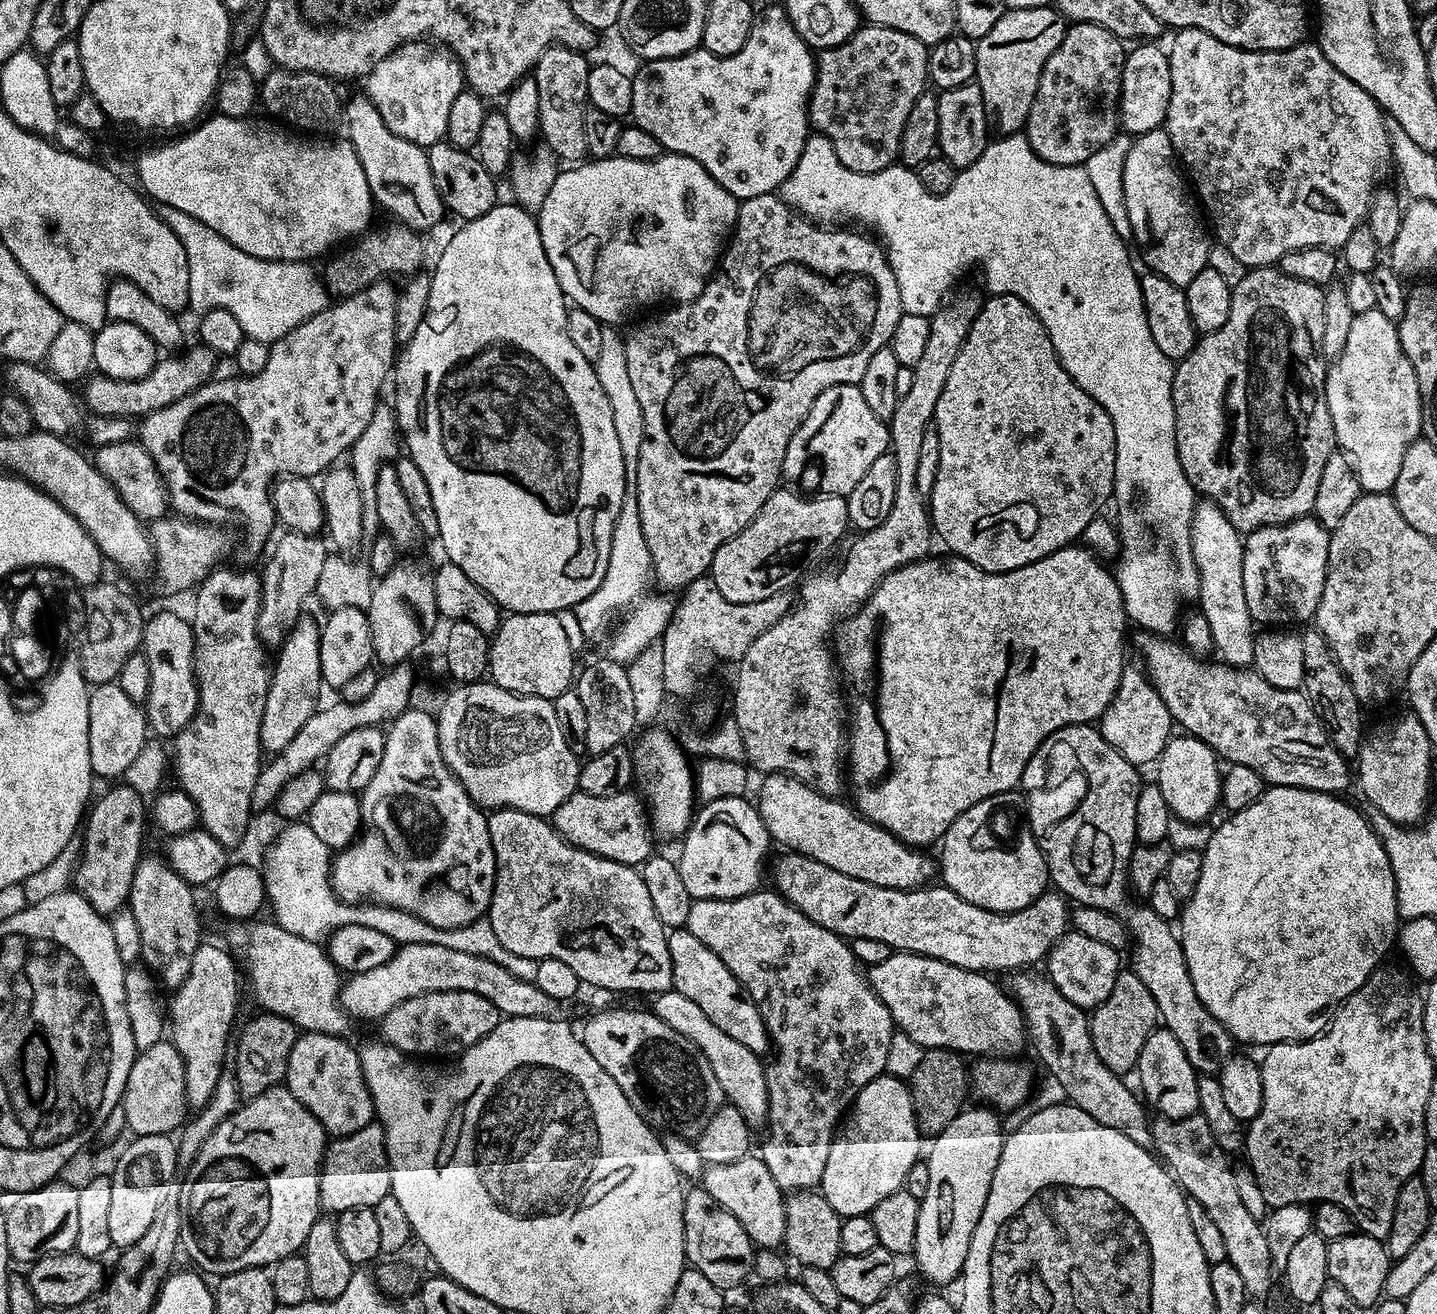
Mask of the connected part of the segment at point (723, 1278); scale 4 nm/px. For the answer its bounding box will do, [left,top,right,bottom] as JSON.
[682,1186,754,1290]

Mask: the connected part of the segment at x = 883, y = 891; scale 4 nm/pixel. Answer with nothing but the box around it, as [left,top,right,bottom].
[770,851,1070,974]

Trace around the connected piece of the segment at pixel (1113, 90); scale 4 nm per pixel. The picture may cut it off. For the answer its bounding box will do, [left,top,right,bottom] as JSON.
[1026,24,1126,165]

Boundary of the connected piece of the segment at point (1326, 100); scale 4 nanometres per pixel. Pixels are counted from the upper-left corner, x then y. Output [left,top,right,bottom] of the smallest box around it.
[1166,28,1392,270]

